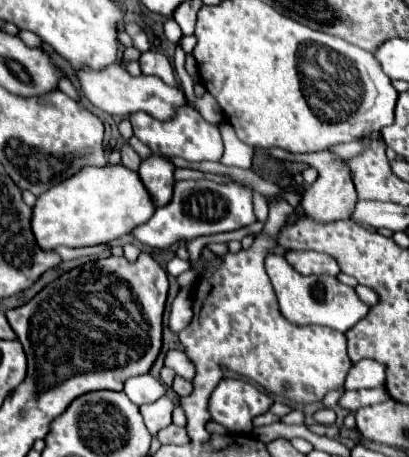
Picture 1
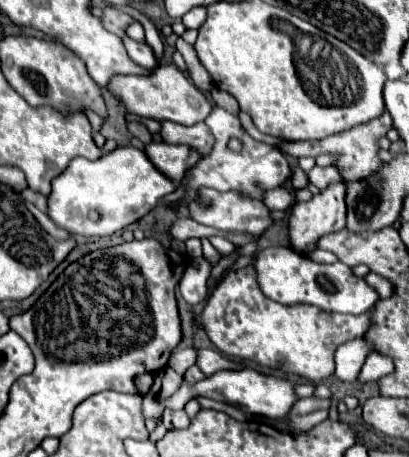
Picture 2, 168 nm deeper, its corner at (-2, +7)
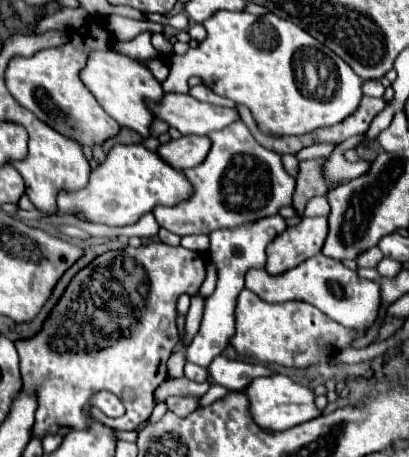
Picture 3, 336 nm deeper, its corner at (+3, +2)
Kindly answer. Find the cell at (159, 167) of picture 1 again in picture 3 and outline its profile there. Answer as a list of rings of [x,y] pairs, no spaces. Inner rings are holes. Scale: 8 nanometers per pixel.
[[[179,137],[171,139],[167,145],[159,145],[159,157],[171,165],[173,169],[189,169],[197,167],[209,153],[209,139],[207,137]]]

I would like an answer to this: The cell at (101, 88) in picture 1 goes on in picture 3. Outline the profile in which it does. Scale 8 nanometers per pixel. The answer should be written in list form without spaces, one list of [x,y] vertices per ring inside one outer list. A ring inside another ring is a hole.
[[[165,93],[159,101],[149,101],[147,105],[153,117],[175,127],[181,135],[207,135],[239,119],[233,109],[201,103],[189,93]]]

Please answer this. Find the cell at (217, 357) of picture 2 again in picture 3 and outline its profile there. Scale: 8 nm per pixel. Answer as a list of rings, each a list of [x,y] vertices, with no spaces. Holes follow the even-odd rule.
[[[223,355],[215,357],[213,363],[209,365],[209,375],[217,385],[227,387],[229,391],[241,391],[245,389],[251,379],[261,377],[261,375],[271,375],[273,371],[267,369],[265,365],[259,363],[247,363],[247,361],[235,361],[227,359]]]

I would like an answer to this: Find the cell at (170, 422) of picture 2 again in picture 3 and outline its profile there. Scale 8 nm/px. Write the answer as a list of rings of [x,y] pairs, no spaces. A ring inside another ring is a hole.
[[[169,397],[165,403],[167,403],[167,411],[175,413],[177,417],[187,417],[197,409],[195,397]]]

